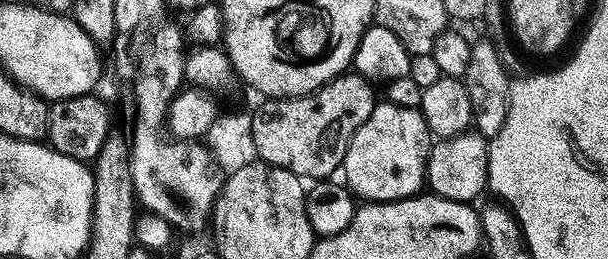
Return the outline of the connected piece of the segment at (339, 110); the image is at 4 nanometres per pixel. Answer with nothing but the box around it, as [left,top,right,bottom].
[251,73,376,181]

